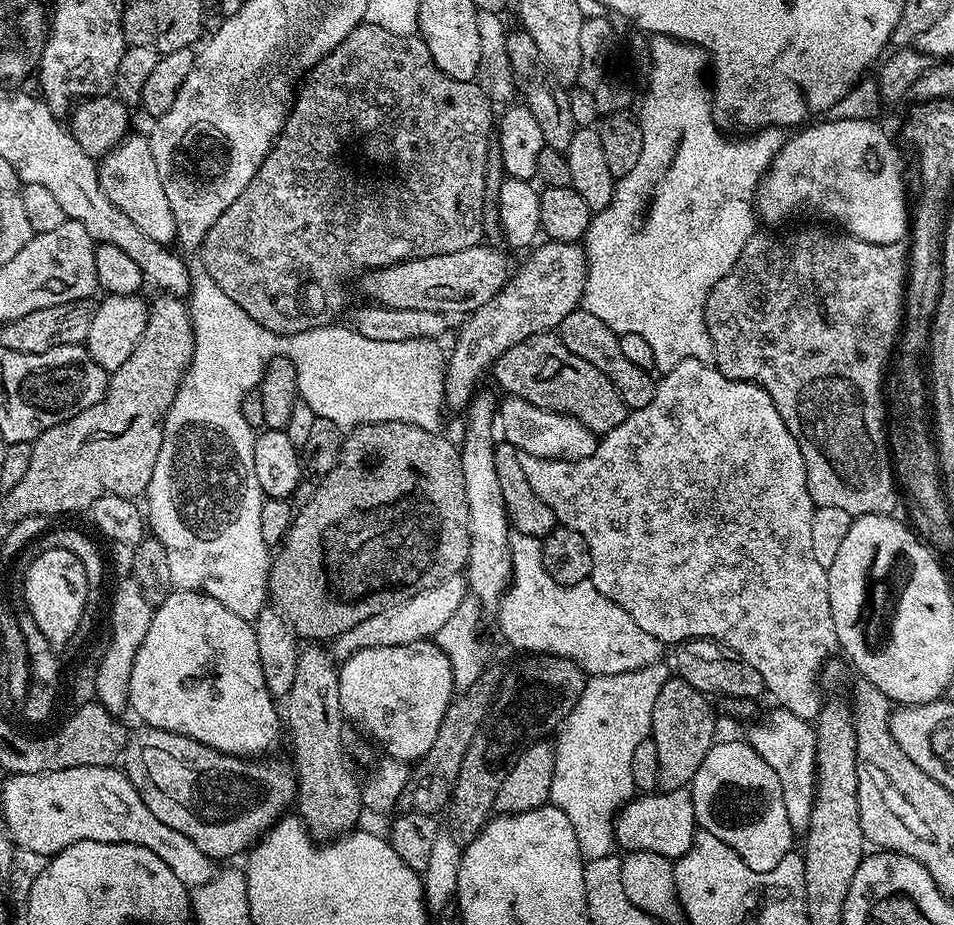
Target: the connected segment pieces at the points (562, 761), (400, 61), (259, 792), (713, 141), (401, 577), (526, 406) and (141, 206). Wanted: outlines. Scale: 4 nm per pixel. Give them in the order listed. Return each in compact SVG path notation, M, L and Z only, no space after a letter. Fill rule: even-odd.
M664 662L646 666L626 674L594 676L585 683L582 698L570 710L554 736L556 757L554 758L554 778L550 782L548 799L551 807L562 810L566 818L577 826L608 826L616 819L616 813L637 795L636 776L632 773L632 763L640 743L649 739L652 730L654 702L658 690L670 679L670 668Z
M362 22L354 30L350 30L350 34L346 34L346 38L342 38L342 42L334 46L334 50L327 52L310 69L306 79L309 80L309 84L304 89L299 89L288 118L284 121L275 144L268 151L268 157L254 174L254 178L250 178L250 186L246 186L246 190L242 190L242 194L238 194L238 198L234 198L234 202L226 206L222 218L218 218L214 226L210 226L198 249L199 263L206 266L210 278L218 282L218 287L231 300L238 302L238 306L242 306L242 310L246 310L246 314L250 314L250 318L258 322L258 326L266 326L266 330L279 336L293 336L302 330L322 328L333 323L334 316L324 312L324 300L332 304L335 300L342 299L344 283L347 282L348 276L354 275L355 272L364 274L374 268L384 268L388 264L401 264L403 260L454 254L454 250L466 250L481 243L486 236L484 195L488 192L488 147L491 144L493 147L494 144L494 104L476 80L455 80L450 78L450 74L438 70L434 58L430 58L430 50L426 50L426 42L420 39L419 35L390 34L390 30L382 30L382 26L374 26L367 22ZM367 136L381 136L388 143L388 148L392 151L392 168L380 172L380 152L372 144L364 148L365 161L360 160L356 164L352 147Z
M147 726L132 728L128 734L128 744L122 757L123 771L128 773L130 782L140 792L142 802L150 806L150 814L158 822L166 822L170 830L186 834L198 850L208 856L236 856L239 852L247 853L264 833L269 832L276 821L281 819L293 807L296 800L296 782L291 771L288 772L278 761L268 758L245 758L227 756L189 736L174 734L170 730L158 730Z
M653 35L650 40L651 45L651 67L648 80L648 93L644 96L644 101L640 104L638 119L642 130L642 158L638 158L634 170L630 174L619 177L616 181L616 193L606 206L606 210L595 213L588 227L588 232L584 235L582 247L588 258L588 273L584 283L584 298L582 307L594 318L602 318L610 330L617 334L642 334L650 346L654 346L655 371L663 374L674 370L678 362L683 360L703 360L711 361L714 357L714 342L708 333L708 323L704 317L704 307L706 298L710 290L729 272L738 262L742 254L742 246L757 231L758 217L756 215L756 190L760 186L760 181L768 173L768 167L772 164L773 158L778 154L778 150L784 144L785 133L778 128L762 128L759 132L749 135L747 138L729 138L713 121L712 114L712 93L705 80L705 72L710 66L710 57L703 48L696 44L677 42L671 36Z
M374 422L373 424L361 424L358 428L353 428L344 436L344 444L340 447L340 457L334 466L334 470L330 470L330 474L326 474L319 481L320 484L312 492L312 497L305 502L304 505L299 505L298 511L293 515L292 525L287 534L284 535L283 544L279 545L277 554L270 564L270 571L268 573L268 594L270 597L271 607L282 614L282 618L296 633L297 637L304 642L324 642L320 640L328 640L328 642L335 641L336 637L340 636L346 630L350 630L354 626L358 626L362 622L366 622L366 618L370 618L373 614L382 614L382 610L390 610L394 606L398 606L402 602L406 602L406 598L414 598L414 594L418 594L427 588L433 588L438 582L442 582L451 576L461 575L465 571L468 563L468 555L470 554L470 506L466 500L466 478L462 478L462 462L460 461L460 449L454 443L451 444L444 436L439 436L439 431L431 428L423 428L422 426L414 426L406 422Z
M505 395L503 399L498 404L498 428L504 431L503 439L513 444L520 453L551 460L581 460L594 454L598 443L597 433L578 422L578 418L539 408L521 396Z
M147 135L125 136L114 151L99 161L98 171L106 198L110 198L110 202L114 202L114 206L118 206L118 210L122 210L146 238L154 238L154 242L165 246L175 241L176 223L170 210L170 198L164 189L164 180L158 174L158 166L154 166L152 142Z

